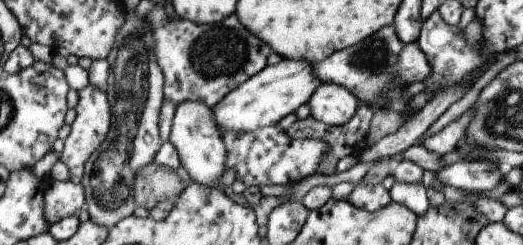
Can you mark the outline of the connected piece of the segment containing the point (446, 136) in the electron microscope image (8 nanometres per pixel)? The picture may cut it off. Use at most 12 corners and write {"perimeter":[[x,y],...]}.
{"perimeter":[[468,108],[422,144],[441,156],[456,148],[473,114]]}

